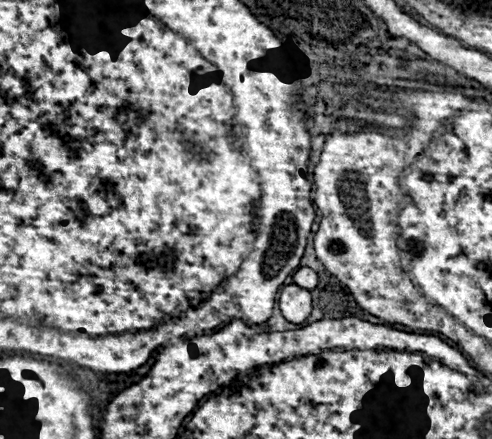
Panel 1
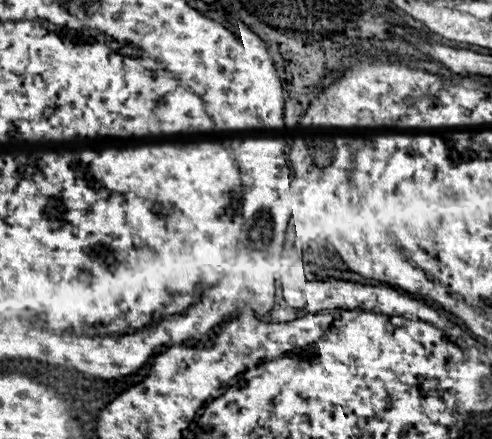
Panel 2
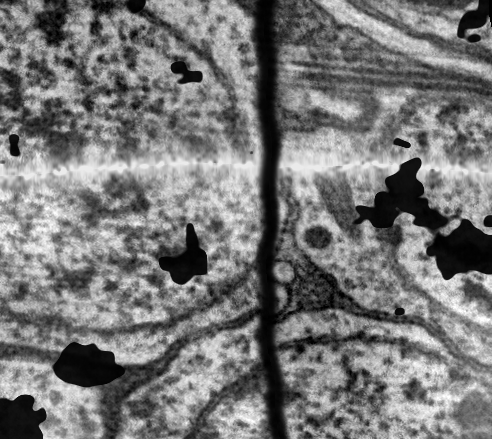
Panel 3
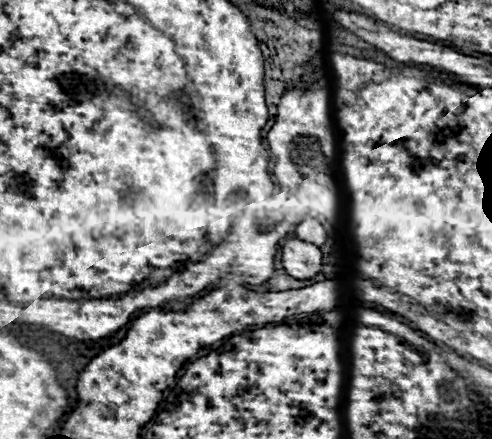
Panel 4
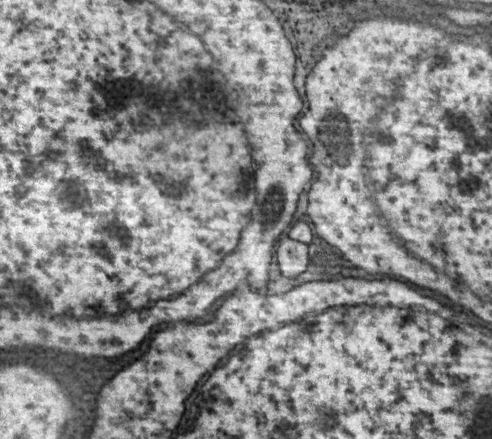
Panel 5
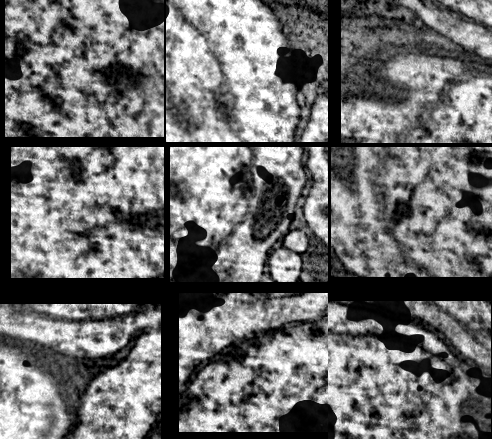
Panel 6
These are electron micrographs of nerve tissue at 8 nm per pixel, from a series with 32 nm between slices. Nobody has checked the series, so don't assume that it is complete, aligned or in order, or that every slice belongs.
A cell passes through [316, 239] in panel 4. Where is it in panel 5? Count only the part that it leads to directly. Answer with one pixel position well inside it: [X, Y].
[302, 232]

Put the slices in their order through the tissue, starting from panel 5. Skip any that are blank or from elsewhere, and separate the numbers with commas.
5, 2, 4, 6, 1, 3

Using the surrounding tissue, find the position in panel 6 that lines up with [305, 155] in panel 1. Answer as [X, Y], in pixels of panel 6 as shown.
[292, 125]

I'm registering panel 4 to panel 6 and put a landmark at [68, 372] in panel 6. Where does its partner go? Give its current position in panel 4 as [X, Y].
[68, 351]

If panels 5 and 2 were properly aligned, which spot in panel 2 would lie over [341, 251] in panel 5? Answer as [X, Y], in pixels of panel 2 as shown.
[336, 250]

